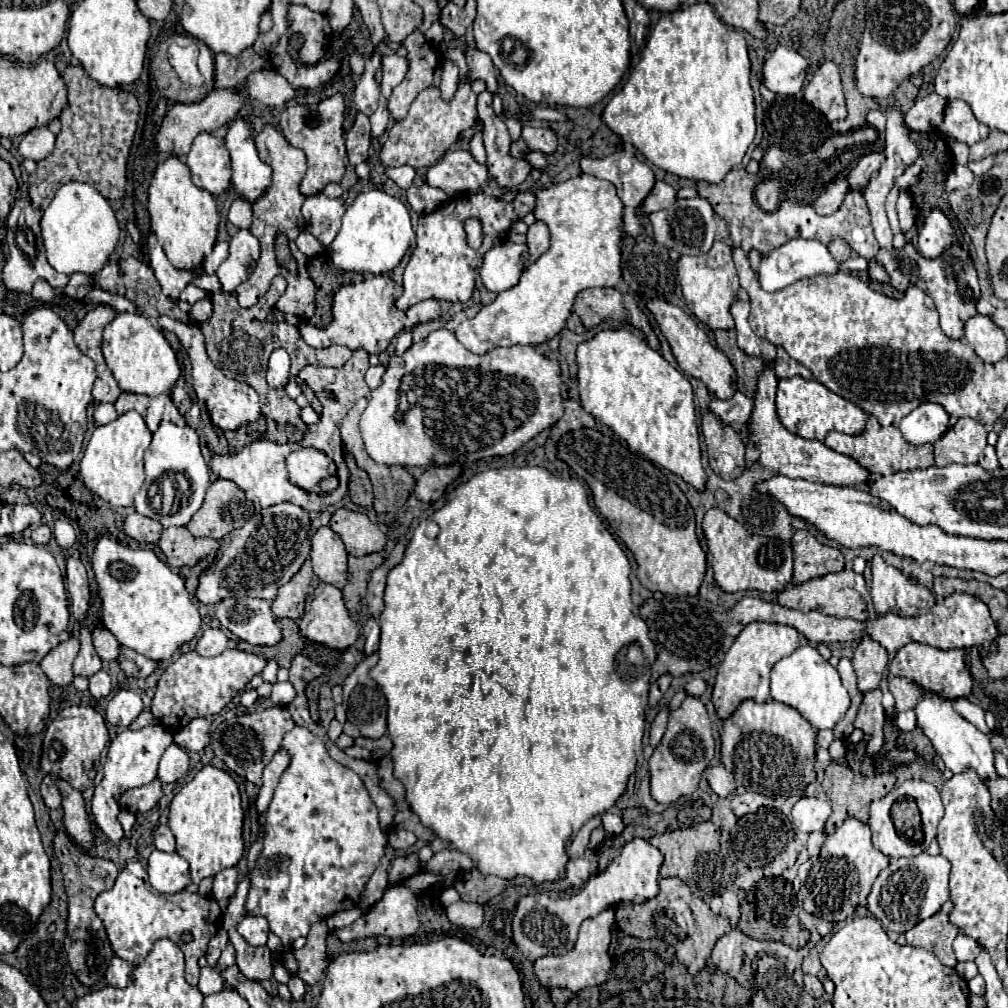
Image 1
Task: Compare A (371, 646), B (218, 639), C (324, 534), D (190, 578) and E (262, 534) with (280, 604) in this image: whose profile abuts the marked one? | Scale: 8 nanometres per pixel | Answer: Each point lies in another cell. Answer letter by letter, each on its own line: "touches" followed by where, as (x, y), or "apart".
A: apart
B: apart
C: touches (313, 570)
D: apart
E: touches (291, 578)

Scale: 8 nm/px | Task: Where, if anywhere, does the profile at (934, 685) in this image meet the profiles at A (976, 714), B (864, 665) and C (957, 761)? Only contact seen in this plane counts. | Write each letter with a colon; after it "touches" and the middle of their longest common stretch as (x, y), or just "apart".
A: touches (958, 697)
B: touches (886, 665)
C: touches (939, 695)

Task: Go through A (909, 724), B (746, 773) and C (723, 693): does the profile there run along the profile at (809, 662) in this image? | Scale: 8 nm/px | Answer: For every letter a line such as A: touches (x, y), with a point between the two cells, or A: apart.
A: apart
B: touches (797, 711)
C: touches (773, 666)

